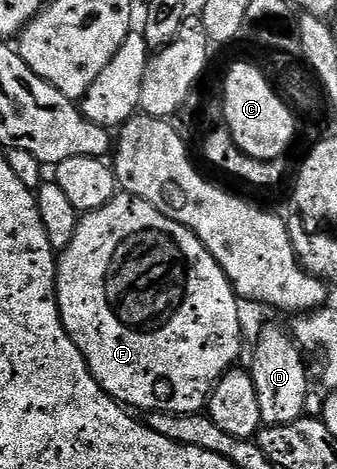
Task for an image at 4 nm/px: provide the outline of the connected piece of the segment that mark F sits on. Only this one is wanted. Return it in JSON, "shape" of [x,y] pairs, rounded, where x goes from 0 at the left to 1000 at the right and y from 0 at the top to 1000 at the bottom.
{"shape":[[[350,414],[329,422],[329,431],[318,431],[318,439],[294,439],[294,448],[270,448],[231,467],[217,512],[178,539],[169,557],[169,650],[187,695],[211,729],[234,738],[234,755],[246,755],[267,797],[288,808],[315,840],[386,872],[430,870],[433,881],[516,878],[522,887],[593,881],[617,864],[632,827],[653,814],[656,802],[688,787],[715,759],[718,650],[674,584],[662,584],[650,559],[638,559],[632,544],[611,533],[602,516],[591,516],[576,495],[496,465],[481,452],[460,448],[448,431],[424,431],[424,422],[409,418]]]}

